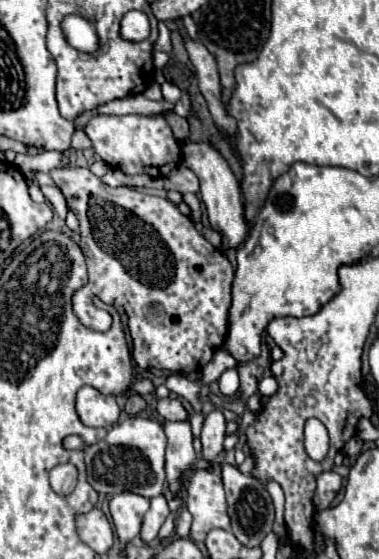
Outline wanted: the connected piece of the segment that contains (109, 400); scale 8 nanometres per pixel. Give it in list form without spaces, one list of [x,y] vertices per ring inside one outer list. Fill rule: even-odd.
[[[82,387],[76,395],[76,411],[86,427],[112,427],[118,421],[120,407],[114,397],[102,395],[94,387]]]

